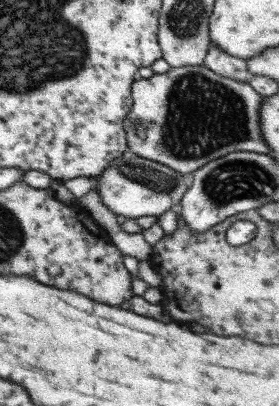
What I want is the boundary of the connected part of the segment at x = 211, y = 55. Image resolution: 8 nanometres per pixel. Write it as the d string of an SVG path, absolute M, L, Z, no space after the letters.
M216 44L210 46L204 65L214 73L226 78L247 83L252 80L252 75L247 68L246 59L236 59L233 55L221 50Z

